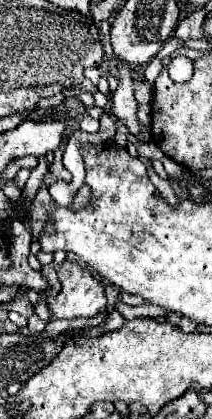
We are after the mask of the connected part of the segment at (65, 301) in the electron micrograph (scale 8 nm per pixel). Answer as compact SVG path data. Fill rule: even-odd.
M64 260L60 266L56 266L56 270L62 290L58 296L46 298L50 318L90 318L106 310L104 286L84 268L70 260Z

